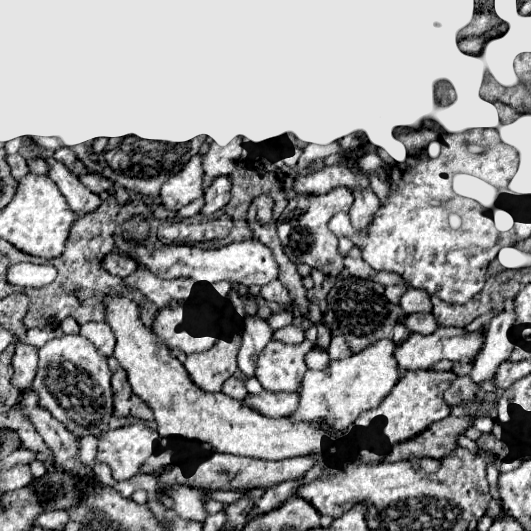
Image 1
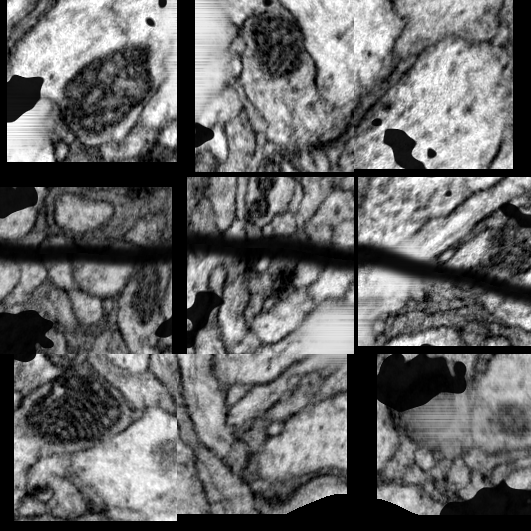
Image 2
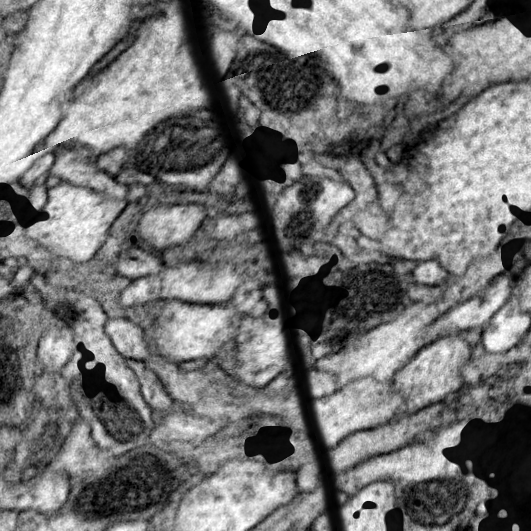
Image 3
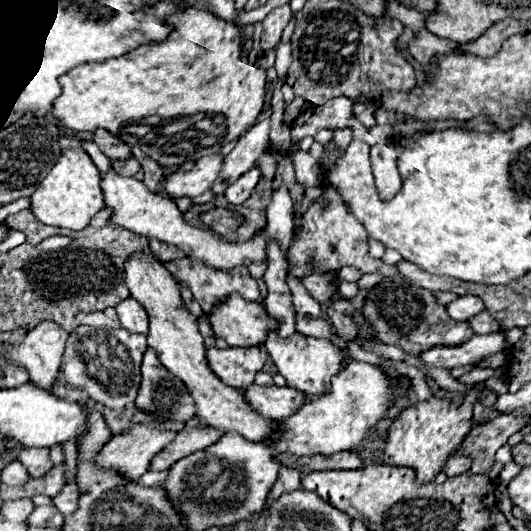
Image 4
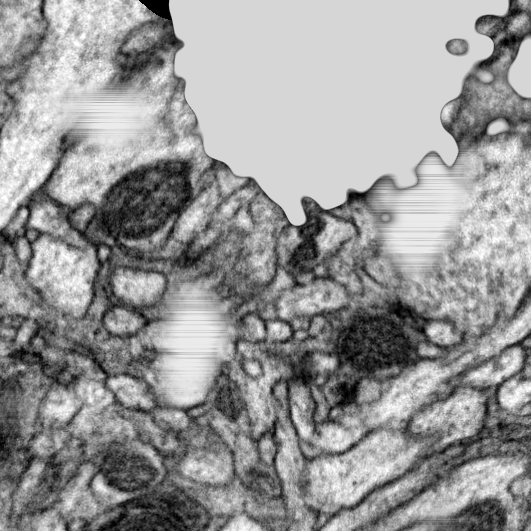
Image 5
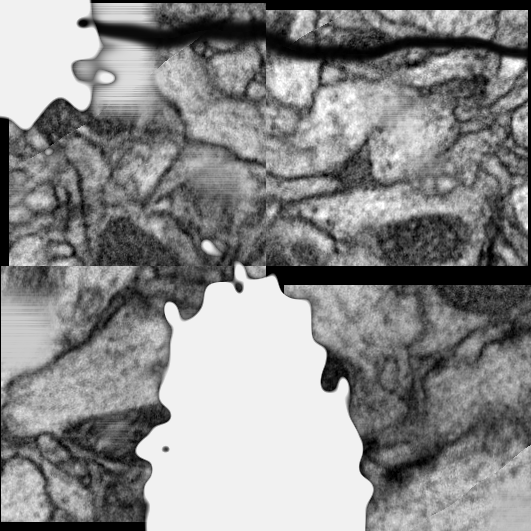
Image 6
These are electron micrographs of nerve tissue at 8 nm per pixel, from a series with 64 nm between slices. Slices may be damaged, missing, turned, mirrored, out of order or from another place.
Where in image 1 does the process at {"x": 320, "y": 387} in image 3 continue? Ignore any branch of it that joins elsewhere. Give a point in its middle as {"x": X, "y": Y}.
{"x": 275, "y": 404}

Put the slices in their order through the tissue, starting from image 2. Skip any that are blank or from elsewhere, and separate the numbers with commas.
2, 5, 3, 1, 6, 4

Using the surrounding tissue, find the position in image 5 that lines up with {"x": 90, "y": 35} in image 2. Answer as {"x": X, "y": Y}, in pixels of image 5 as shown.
{"x": 137, "y": 144}

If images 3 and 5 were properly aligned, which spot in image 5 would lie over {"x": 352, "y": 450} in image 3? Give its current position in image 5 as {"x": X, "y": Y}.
{"x": 372, "y": 506}

